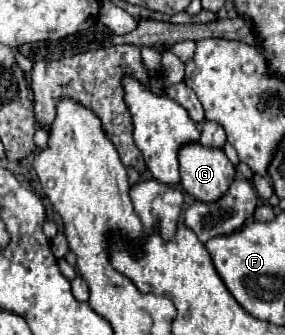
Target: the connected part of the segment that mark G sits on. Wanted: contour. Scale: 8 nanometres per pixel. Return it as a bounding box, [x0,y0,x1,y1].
[180,143,234,203]

